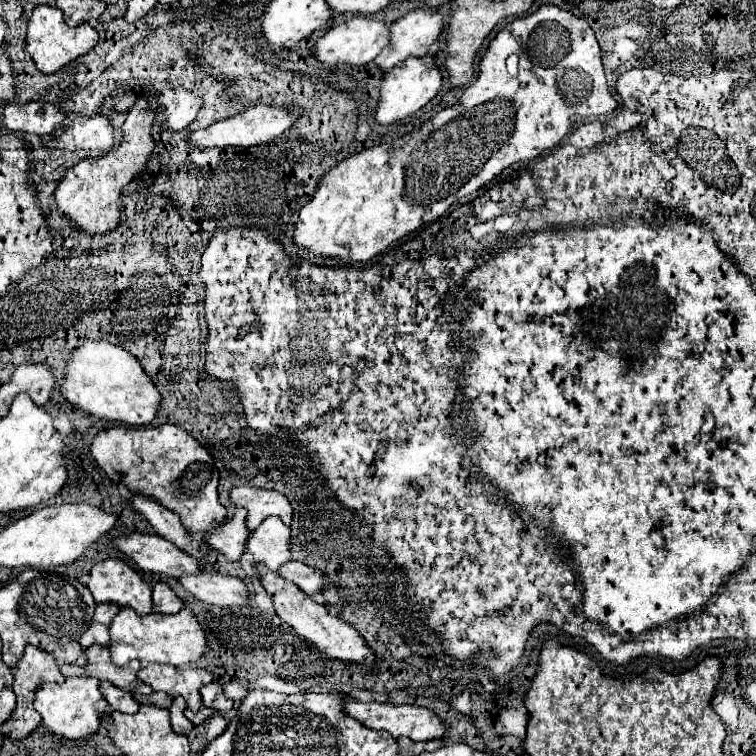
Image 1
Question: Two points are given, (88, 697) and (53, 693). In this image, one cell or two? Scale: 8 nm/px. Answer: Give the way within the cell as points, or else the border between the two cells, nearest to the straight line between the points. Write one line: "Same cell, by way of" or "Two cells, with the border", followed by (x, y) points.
Same cell, by way of (72, 698)

